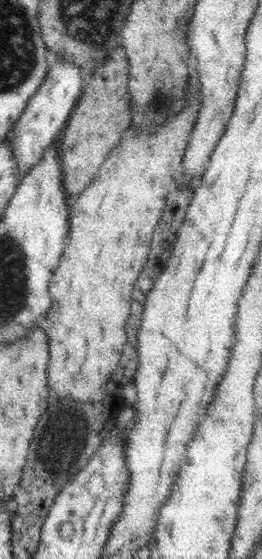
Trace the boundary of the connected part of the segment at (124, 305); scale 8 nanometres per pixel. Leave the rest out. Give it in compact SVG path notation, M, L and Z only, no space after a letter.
M193 74L185 93L185 104L176 113L176 117L164 123L154 135L134 131L130 131L130 135L124 135L124 139L109 153L87 188L77 196L67 196L70 210L68 245L63 249L58 269L49 281L52 297L50 309L38 321L50 345L48 385L56 391L56 395L60 395L60 399L70 397L77 402L101 402L108 396L103 387L119 366L127 342L125 325L130 315L132 288L148 261L154 230L166 207L169 193L177 188L178 170L183 167L186 146L194 128L194 119L190 117L190 113L193 103L201 100L197 81L198 78Z

